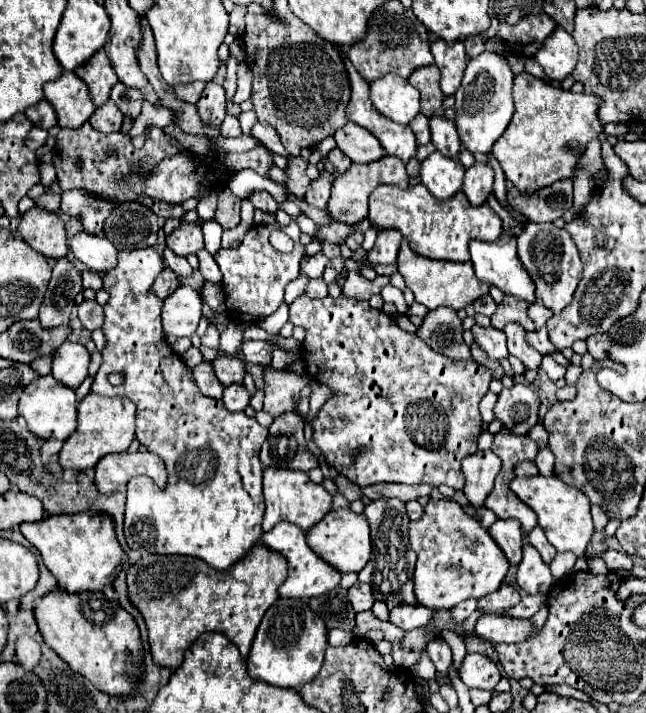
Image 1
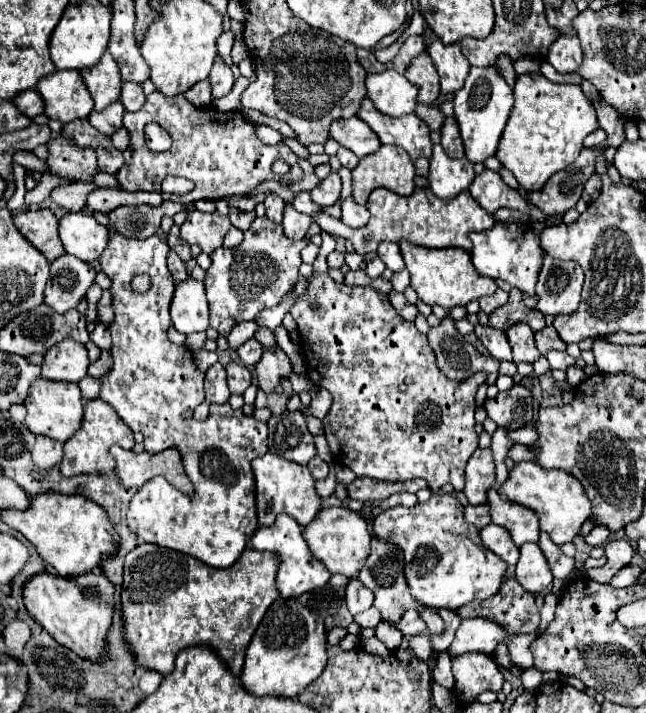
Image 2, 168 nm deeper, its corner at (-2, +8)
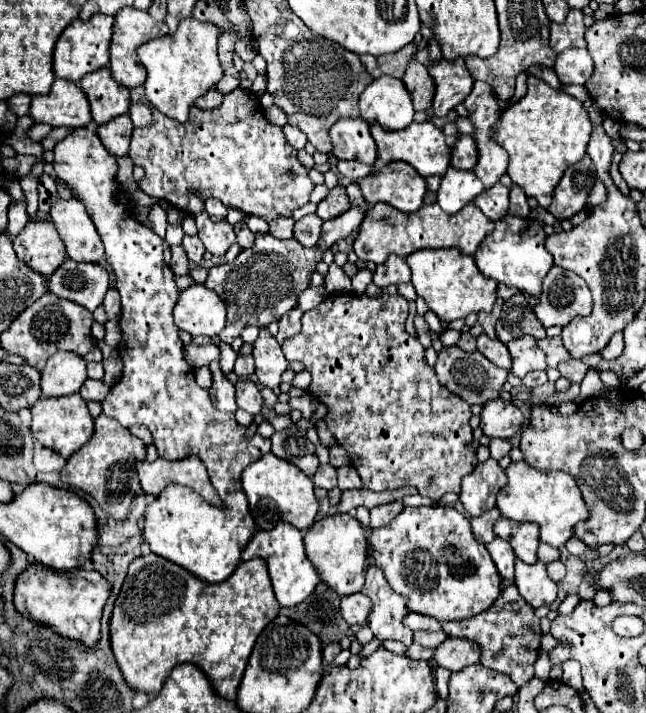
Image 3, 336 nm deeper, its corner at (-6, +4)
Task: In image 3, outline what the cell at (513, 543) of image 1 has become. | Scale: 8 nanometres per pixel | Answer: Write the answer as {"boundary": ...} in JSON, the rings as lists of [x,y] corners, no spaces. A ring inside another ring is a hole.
{"boundary":[[[496,537],[494,541],[486,543],[486,549],[490,551],[490,555],[492,555],[492,559],[498,567],[500,577],[506,579],[506,581],[512,581],[514,579],[514,561],[516,561],[516,557],[514,557],[514,551],[510,549],[510,545]]]}

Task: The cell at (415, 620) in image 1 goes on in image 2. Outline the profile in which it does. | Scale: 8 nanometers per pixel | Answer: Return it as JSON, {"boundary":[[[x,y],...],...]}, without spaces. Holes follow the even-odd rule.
{"boundary":[[[410,609],[410,611],[406,611],[404,617],[398,621],[398,629],[400,629],[406,637],[412,637],[412,635],[420,635],[420,633],[424,633],[426,623],[418,617],[416,609]]]}

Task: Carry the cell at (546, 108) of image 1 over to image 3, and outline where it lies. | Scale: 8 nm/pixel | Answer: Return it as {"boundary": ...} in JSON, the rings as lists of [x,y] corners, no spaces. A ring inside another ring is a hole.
{"boundary":[[[530,75],[528,93],[502,111],[502,121],[496,129],[496,141],[510,155],[510,179],[546,209],[564,171],[586,155],[590,131],[592,123],[588,119],[588,111],[576,97],[568,95],[566,91],[556,91],[540,77]]]}

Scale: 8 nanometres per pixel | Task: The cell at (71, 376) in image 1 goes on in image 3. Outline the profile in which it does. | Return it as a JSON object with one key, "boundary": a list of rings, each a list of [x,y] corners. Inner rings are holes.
{"boundary":[[[58,351],[42,369],[42,395],[60,397],[78,393],[86,381],[86,361],[70,351]]]}

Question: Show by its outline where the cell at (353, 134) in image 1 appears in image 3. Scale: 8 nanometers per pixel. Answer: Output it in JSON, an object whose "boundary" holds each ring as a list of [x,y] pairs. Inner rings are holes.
{"boundary":[[[340,119],[330,129],[332,153],[338,159],[360,161],[366,165],[374,165],[378,159],[378,149],[370,135],[370,127],[364,119]]]}

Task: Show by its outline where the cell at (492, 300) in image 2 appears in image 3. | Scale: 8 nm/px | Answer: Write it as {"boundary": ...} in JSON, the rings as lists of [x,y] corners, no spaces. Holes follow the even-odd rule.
{"boundary":[[[498,299],[496,305],[494,305],[494,309],[492,309],[492,313],[484,313],[484,311],[478,313],[478,323],[484,327],[484,331],[486,331],[488,337],[494,337],[494,325],[496,325],[496,321],[498,321],[498,315],[500,315],[502,305],[504,305],[504,301]]]}

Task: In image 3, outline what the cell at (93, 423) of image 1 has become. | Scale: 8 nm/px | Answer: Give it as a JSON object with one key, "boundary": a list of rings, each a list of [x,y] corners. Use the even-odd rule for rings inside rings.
{"boundary":[[[100,413],[94,419],[94,435],[92,439],[80,447],[74,455],[70,455],[66,467],[60,471],[60,479],[66,485],[78,487],[84,493],[92,495],[104,509],[104,513],[110,513],[112,517],[128,517],[130,501],[134,497],[134,491],[138,489],[138,475],[134,473],[134,463],[144,461],[146,447],[144,443],[134,437],[126,427],[122,427],[112,417]]]}

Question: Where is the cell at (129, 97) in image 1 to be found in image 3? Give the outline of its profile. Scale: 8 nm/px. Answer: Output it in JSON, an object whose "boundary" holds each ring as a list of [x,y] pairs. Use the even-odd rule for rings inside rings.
{"boundary":[[[132,103],[130,105],[130,119],[132,119],[132,123],[134,123],[134,127],[144,127],[150,119],[152,119],[152,115],[150,115],[150,107],[148,105],[144,105],[144,103]]]}

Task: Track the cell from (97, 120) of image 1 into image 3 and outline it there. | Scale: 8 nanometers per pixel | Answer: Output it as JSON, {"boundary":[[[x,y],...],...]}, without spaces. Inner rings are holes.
{"boundary":[[[128,115],[114,117],[102,125],[98,125],[98,137],[102,139],[104,147],[116,155],[124,157],[128,155],[128,143],[130,143],[130,133],[132,133],[132,121]]]}

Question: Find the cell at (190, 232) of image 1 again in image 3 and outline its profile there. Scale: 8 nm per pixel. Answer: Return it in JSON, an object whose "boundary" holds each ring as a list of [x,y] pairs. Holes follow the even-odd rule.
{"boundary":[[[206,211],[196,215],[196,227],[200,241],[204,243],[206,251],[214,257],[222,257],[228,251],[228,247],[236,241],[234,227],[226,219],[212,221]]]}

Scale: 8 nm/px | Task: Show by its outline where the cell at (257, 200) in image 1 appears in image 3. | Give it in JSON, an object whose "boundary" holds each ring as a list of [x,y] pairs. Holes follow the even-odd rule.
{"boundary":[[[276,217],[270,221],[270,235],[276,239],[290,239],[292,237],[294,219],[292,217]]]}

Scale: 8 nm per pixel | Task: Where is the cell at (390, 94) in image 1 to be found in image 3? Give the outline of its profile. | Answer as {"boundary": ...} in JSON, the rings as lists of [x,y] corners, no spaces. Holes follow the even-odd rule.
{"boundary":[[[382,75],[362,91],[360,115],[368,123],[378,121],[384,129],[404,129],[412,123],[412,97],[400,79]]]}

